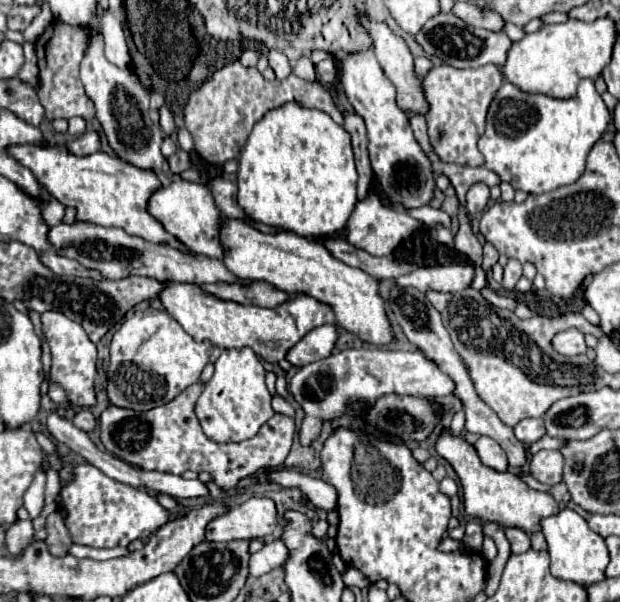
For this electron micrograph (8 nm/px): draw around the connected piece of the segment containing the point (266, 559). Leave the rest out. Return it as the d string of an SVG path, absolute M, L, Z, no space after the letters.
M276 539L272 543L266 543L258 553L254 553L248 561L248 569L252 577L266 575L268 571L282 567L288 561L288 547L282 539Z

